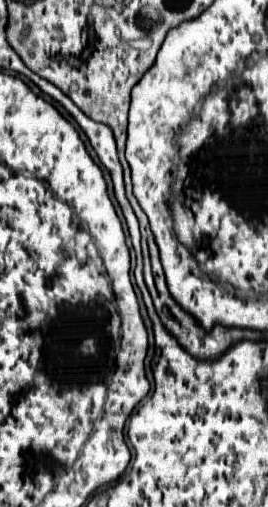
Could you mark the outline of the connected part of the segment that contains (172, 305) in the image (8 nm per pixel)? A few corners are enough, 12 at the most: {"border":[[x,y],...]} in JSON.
{"border":[[163,276],[153,298],[165,328],[195,358],[217,358],[251,330],[201,330],[169,294]]}

